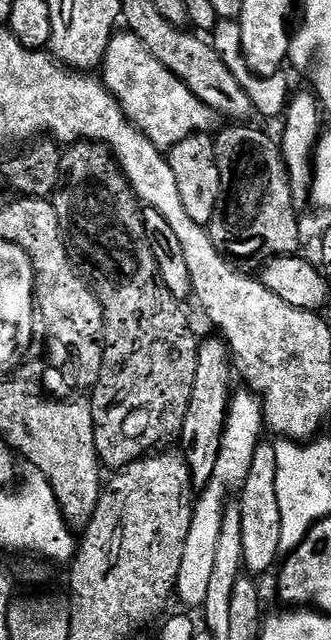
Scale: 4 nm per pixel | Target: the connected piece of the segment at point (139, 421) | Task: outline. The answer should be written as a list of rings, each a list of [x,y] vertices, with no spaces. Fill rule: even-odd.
[[[90,141],[70,144],[63,151],[59,187],[55,190],[54,195],[50,196],[50,200],[57,213],[59,231],[63,235],[64,245],[67,246],[67,254],[71,256],[72,260],[77,261],[83,278],[87,280],[91,290],[94,291],[103,310],[104,328],[101,336],[102,342],[105,344],[103,347],[103,368],[89,398],[91,412],[93,413],[93,425],[95,426],[95,444],[97,445],[100,464],[104,468],[122,469],[128,467],[133,461],[152,454],[156,449],[170,444],[167,443],[170,439],[171,442],[178,440],[181,429],[185,425],[185,413],[189,413],[189,397],[193,397],[193,377],[197,377],[197,353],[199,352],[200,340],[195,339],[194,333],[191,332],[191,323],[187,320],[186,313],[183,312],[184,304],[175,299],[173,293],[169,293],[169,289],[161,281],[157,261],[153,257],[153,253],[149,249],[149,241],[145,237],[141,204],[135,197],[135,190],[131,188],[127,179],[123,176],[123,168],[119,166],[119,163],[113,157],[113,153],[107,148],[107,144]]]

